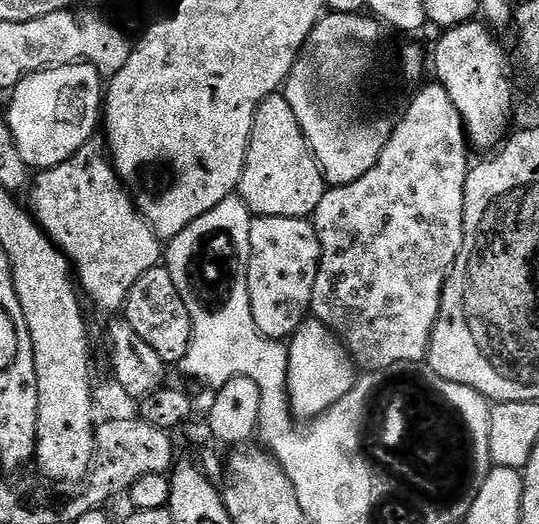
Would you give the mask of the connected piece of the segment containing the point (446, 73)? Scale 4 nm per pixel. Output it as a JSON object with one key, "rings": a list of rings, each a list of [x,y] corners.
{"rings":[[[472,21],[456,27],[446,28],[435,43],[435,75],[440,87],[449,93],[457,113],[463,118],[463,129],[467,132],[467,141],[479,151],[494,152],[508,138],[507,122],[511,119],[511,75],[507,72],[507,55],[498,43],[496,32],[486,22]]]}

